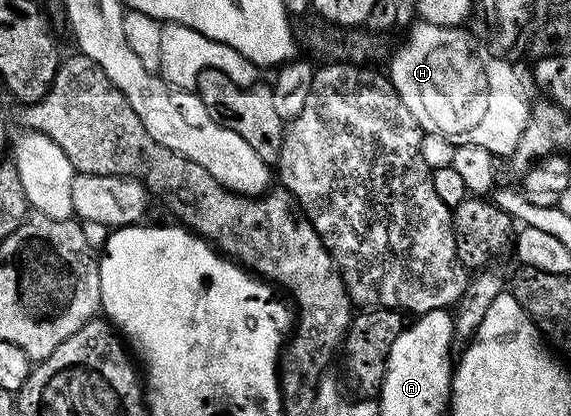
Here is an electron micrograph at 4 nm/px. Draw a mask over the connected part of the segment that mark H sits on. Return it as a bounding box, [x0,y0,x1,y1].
[389,19,533,158]

